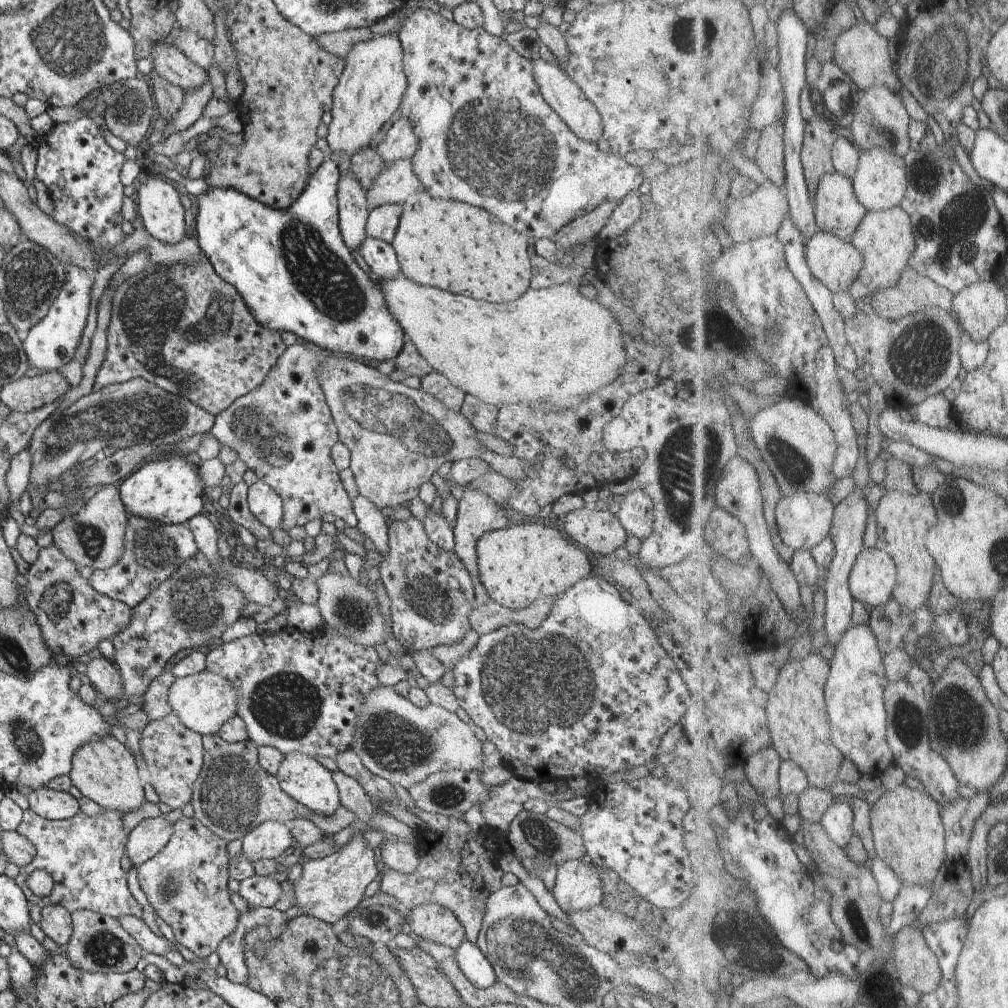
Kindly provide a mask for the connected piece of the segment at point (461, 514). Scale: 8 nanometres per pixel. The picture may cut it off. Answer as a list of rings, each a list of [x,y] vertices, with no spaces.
[[[472,483],[464,486],[463,496],[459,500],[456,524],[453,527],[453,533],[455,536],[454,551],[460,557],[460,560],[466,565],[466,568],[470,573],[475,592],[476,606],[480,606],[481,604],[486,604],[489,601],[490,596],[488,596],[487,590],[484,588],[482,581],[479,579],[476,550],[478,539],[481,536],[484,536],[484,533],[493,531],[494,529],[504,529],[506,526],[510,525],[510,522],[503,511],[503,507],[497,505],[495,500],[492,500],[480,489],[471,487],[470,484]]]

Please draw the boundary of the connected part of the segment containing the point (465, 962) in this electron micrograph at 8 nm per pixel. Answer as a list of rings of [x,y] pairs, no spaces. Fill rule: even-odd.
[[[464,940],[455,949],[454,960],[464,973],[464,976],[476,989],[486,990],[498,982],[492,965],[488,962],[480,948],[478,948],[477,943]]]

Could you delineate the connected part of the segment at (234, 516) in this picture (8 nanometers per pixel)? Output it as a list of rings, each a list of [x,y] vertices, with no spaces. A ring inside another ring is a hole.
[[[240,481],[232,485],[232,491],[229,496],[230,505],[226,512],[229,515],[229,520],[233,522],[234,528],[244,526],[244,528],[248,528],[254,534],[259,542],[266,543],[267,540],[272,538],[270,529],[264,526],[249,509],[247,503],[249,486],[250,484],[246,481]]]

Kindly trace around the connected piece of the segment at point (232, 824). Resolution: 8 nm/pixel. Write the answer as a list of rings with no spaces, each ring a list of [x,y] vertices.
[[[215,733],[214,735],[203,735],[203,745],[203,767],[200,769],[199,777],[195,780],[190,805],[194,808],[194,816],[200,819],[200,824],[205,824],[214,836],[220,837],[220,840],[229,842],[242,839],[245,834],[266,821],[278,821],[279,823],[284,822],[284,824],[290,825],[294,819],[311,820],[314,824],[319,825],[329,839],[341,830],[348,828],[357,818],[351,810],[344,808],[342,803],[340,803],[336,812],[328,813],[328,816],[326,816],[312,812],[303,804],[289,797],[282,790],[277,777],[266,772],[260,766],[257,755],[258,746],[250,742],[250,740],[229,743],[222,740],[218,733]]]

